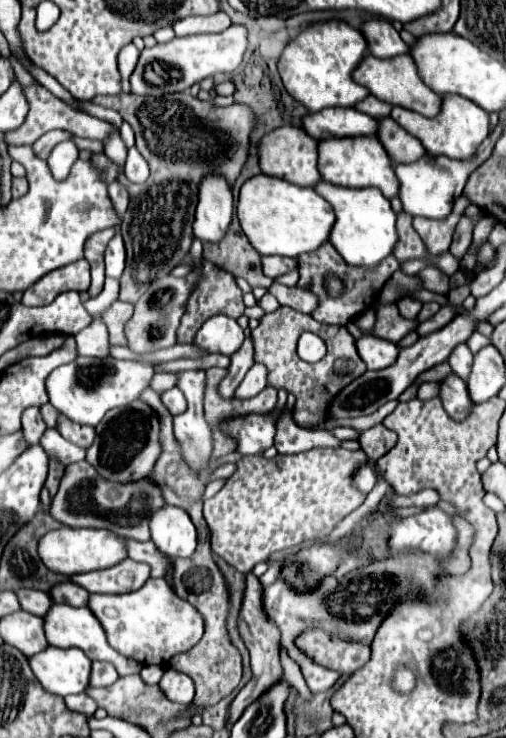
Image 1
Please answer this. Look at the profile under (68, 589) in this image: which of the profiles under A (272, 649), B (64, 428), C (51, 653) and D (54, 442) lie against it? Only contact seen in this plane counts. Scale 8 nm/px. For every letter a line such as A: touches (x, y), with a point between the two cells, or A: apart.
A: apart
B: apart
C: apart
D: apart

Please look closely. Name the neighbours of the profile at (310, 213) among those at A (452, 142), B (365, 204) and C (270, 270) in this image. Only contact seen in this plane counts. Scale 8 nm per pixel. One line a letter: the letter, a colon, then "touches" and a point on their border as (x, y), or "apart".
A: apart
B: touches (332, 208)
C: touches (279, 255)

